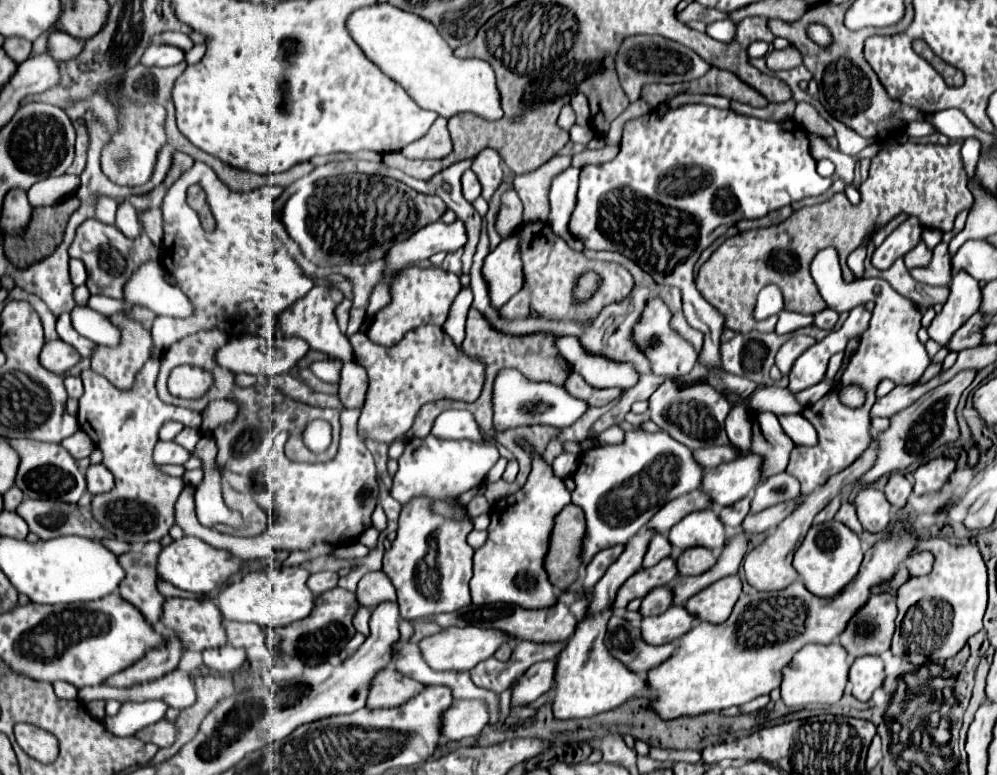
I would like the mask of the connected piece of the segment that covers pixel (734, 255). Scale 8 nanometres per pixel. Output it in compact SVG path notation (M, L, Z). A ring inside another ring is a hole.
M905 142L905 144L893 144L879 152L873 162L871 162L867 180L861 184L861 202L855 206L847 200L845 194L835 194L831 200L817 204L817 206L807 206L801 210L795 210L783 224L771 226L771 228L759 228L759 230L747 230L739 232L733 238L727 238L711 256L709 260L699 268L699 274L695 278L695 284L699 292L713 308L717 308L725 316L725 326L747 334L751 330L759 332L773 332L777 324L777 316L769 316L763 322L753 320L751 310L755 306L757 294L761 288L767 284L779 286L783 292L785 300L785 310L791 312L801 312L801 314L817 314L825 308L825 302L811 278L809 264L817 250L833 246L838 252L839 261L842 269L842 277L845 282L853 280L853 272L847 268L845 260L847 256L869 242L869 238L885 226L889 220L893 220L897 214L905 212L907 216L919 218L919 222L927 228L937 228L941 232L949 232L953 228L953 222L961 210L971 208L973 196L967 188L967 176L963 176L963 166L959 164L959 148L961 144L947 144L947 146L937 146L937 144L915 144L915 142Z

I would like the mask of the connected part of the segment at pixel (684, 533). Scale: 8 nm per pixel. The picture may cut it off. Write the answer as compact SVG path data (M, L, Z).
M713 508L687 514L681 522L677 522L671 528L667 538L675 548L675 552L685 552L695 546L715 550L715 548L723 548L725 542L723 524L719 522Z

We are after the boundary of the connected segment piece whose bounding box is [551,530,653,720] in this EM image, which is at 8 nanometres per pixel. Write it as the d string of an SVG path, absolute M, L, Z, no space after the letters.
M641 530L639 536L631 538L631 542L625 546L625 552L619 556L615 564L611 564L605 572L605 576L597 582L593 588L593 594L589 598L587 616L579 622L573 636L567 640L565 648L557 656L557 668L555 668L555 686L553 686L553 716L555 720L575 720L575 718L589 718L607 710L617 708L629 698L635 698L639 692L645 692L647 684L637 674L629 672L619 660L615 660L605 644L605 630L607 622L613 616L613 602L617 596L617 590L623 586L627 578L631 578L643 562L643 556L647 552L647 544L651 540L653 532Z

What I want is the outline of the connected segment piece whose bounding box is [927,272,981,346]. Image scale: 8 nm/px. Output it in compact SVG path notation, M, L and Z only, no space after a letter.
M957 272L949 285L950 294L943 310L927 328L929 338L947 346L951 336L981 308L981 286L967 272Z

